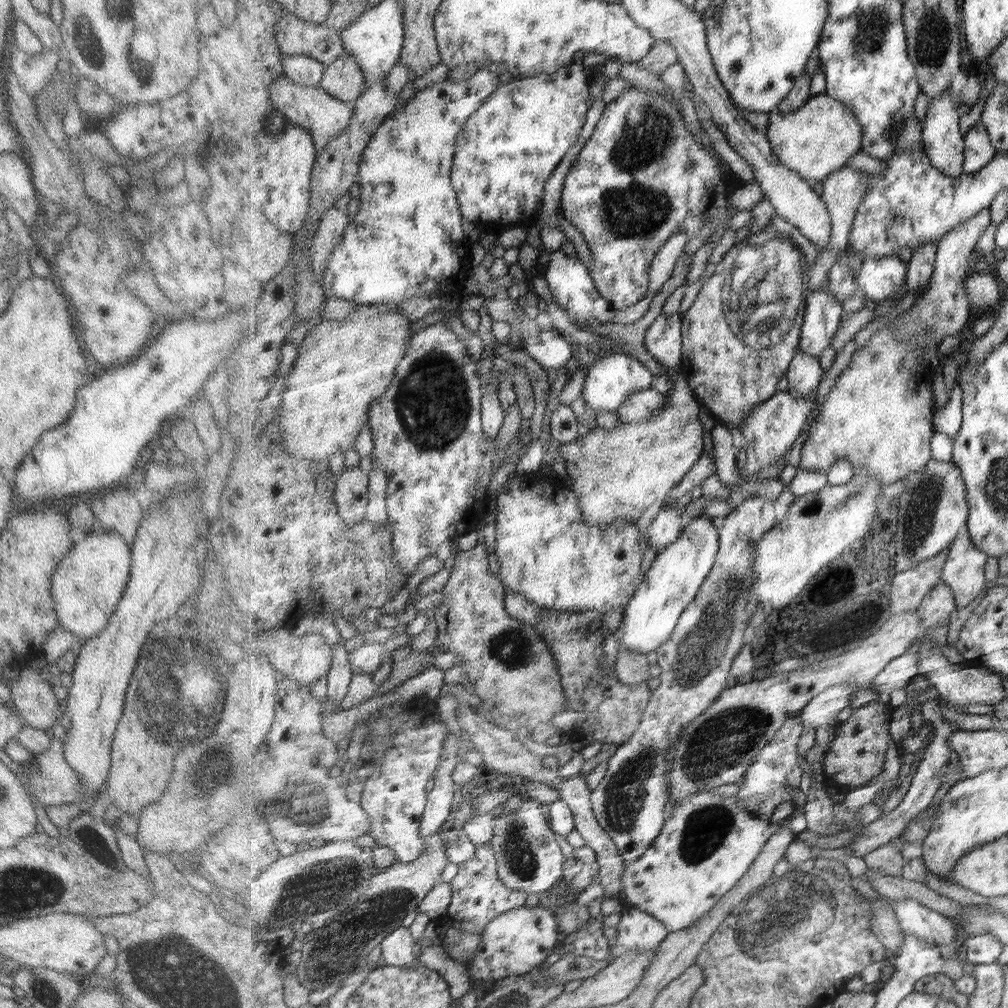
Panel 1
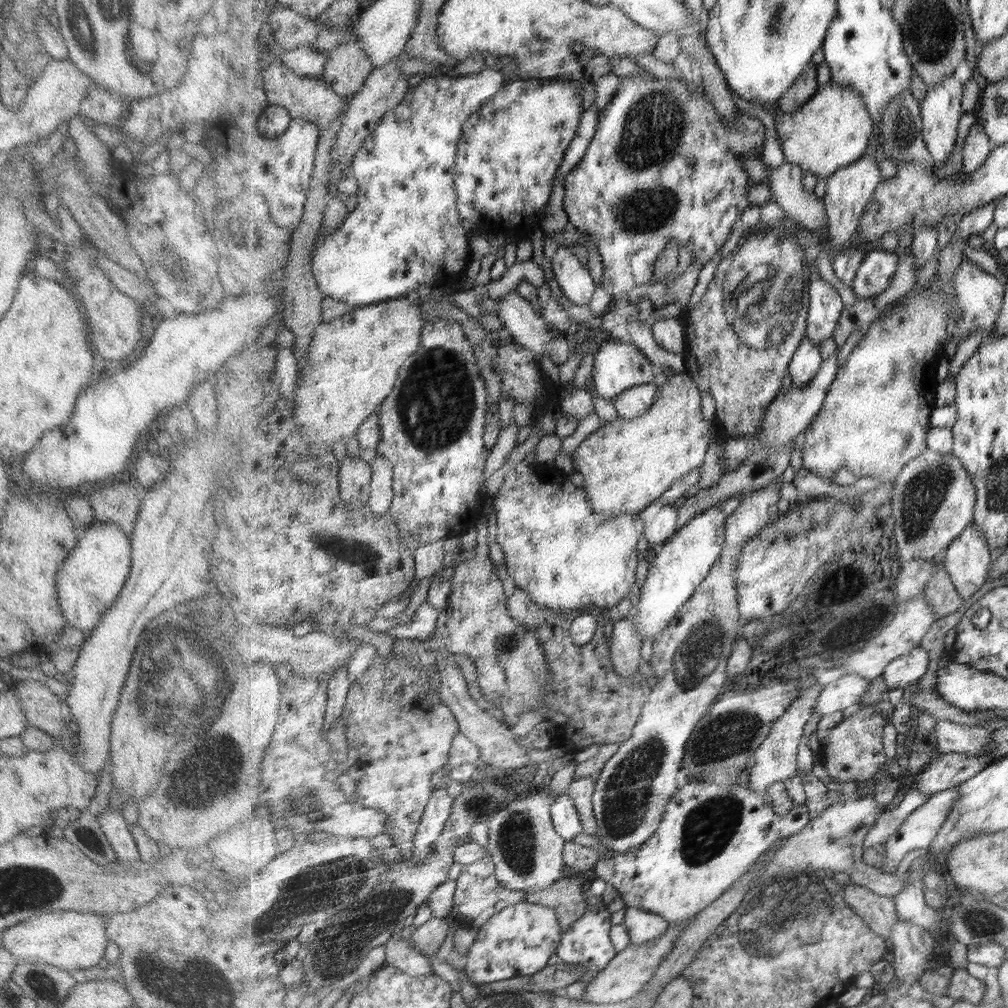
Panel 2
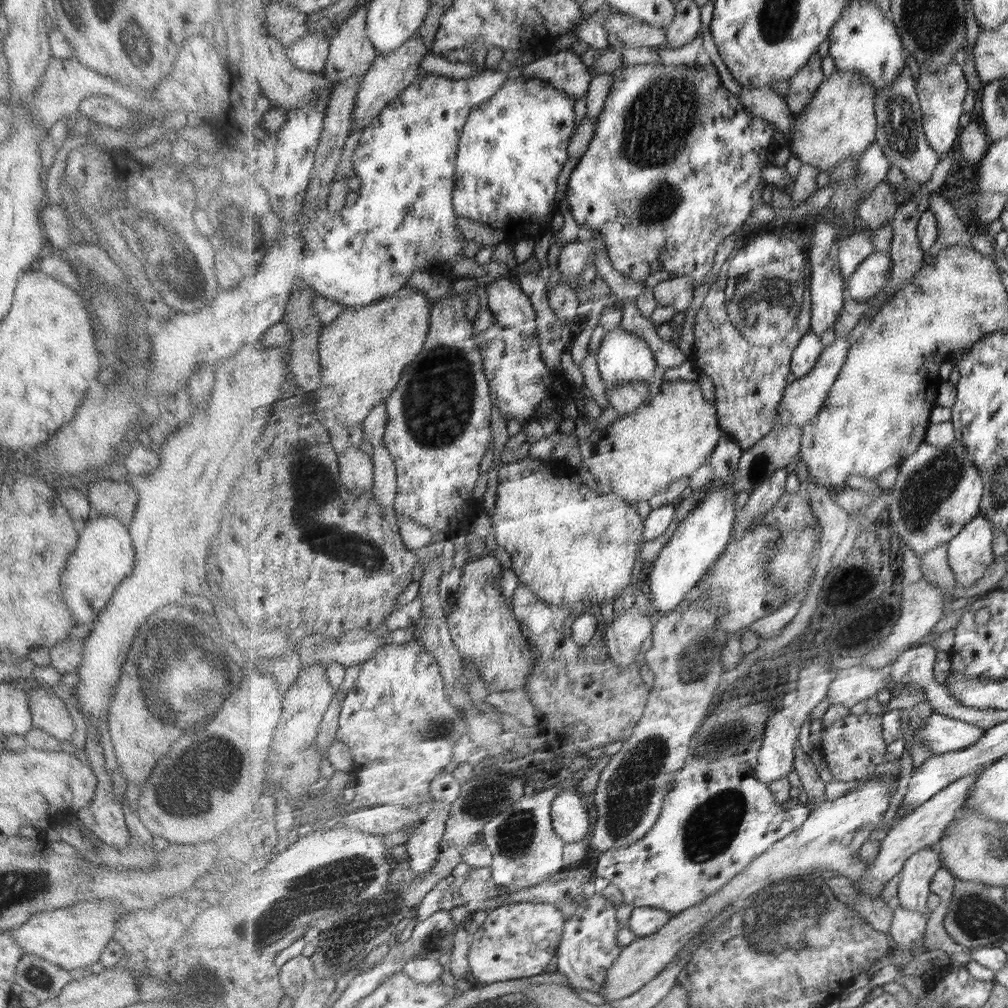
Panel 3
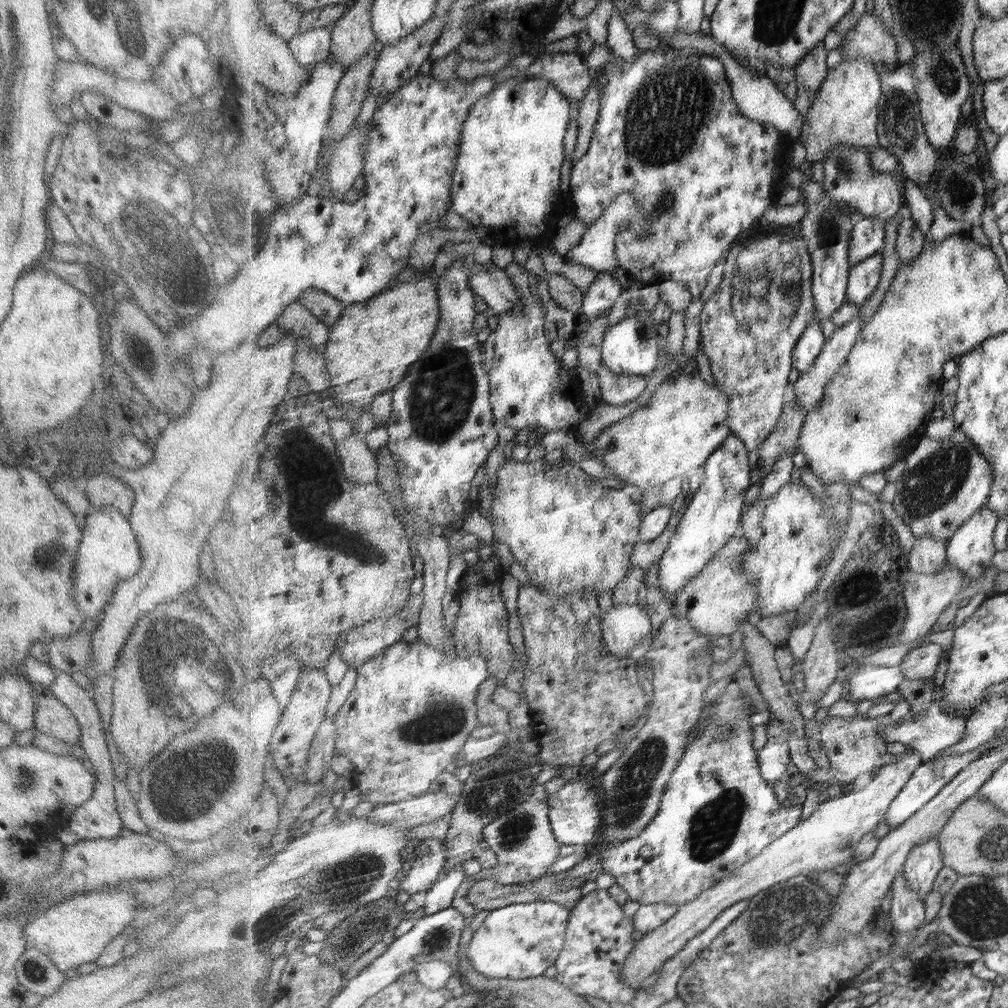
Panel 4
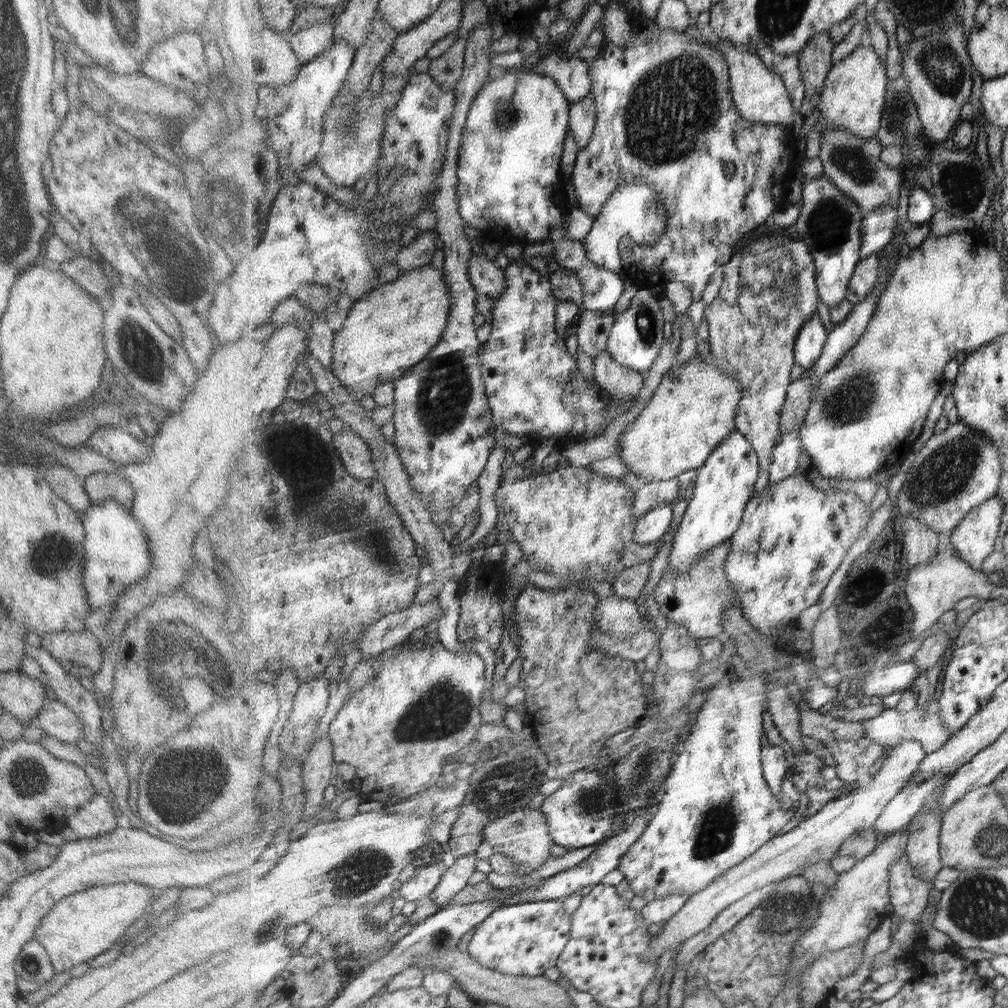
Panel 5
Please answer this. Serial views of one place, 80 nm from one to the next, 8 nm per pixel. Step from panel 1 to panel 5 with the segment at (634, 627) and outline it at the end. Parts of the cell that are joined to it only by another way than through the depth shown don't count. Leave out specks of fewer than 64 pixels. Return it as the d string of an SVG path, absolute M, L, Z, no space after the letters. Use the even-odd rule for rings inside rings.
M737 430L733 431L712 453L707 462L697 470L697 479L694 483L693 496L688 500L688 506L681 524L674 535L672 550L670 552L667 573L669 574L669 565L672 574L678 572L687 572L699 561L701 555L705 555L708 550L731 540L740 529L742 518L747 512L747 506L750 500L755 496L755 482L759 478L761 470L759 455L755 452L753 445L747 437Z

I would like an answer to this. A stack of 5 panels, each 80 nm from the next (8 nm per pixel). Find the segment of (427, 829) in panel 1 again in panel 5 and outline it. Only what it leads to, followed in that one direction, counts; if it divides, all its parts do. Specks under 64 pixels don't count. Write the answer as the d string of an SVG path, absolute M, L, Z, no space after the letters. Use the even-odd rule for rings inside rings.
M435 859L425 867L419 868L413 878L401 884L400 897L404 898L406 902L413 903L423 897L429 898L437 890L447 869L442 859Z

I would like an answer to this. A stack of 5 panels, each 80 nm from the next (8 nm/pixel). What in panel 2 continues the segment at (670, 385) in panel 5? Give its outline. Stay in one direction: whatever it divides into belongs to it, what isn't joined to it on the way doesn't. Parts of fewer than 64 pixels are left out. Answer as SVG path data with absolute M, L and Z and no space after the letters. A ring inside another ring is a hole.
M687 371L679 372L659 387L657 400L649 411L645 411L643 417L633 420L619 418L612 424L600 426L579 444L568 458L570 470L577 471L584 477L583 487L591 497L594 512L603 516L639 514L660 499L671 488L673 480L679 480L681 476L703 466L709 444L716 440L720 428L715 420L709 424L703 418L701 394Z

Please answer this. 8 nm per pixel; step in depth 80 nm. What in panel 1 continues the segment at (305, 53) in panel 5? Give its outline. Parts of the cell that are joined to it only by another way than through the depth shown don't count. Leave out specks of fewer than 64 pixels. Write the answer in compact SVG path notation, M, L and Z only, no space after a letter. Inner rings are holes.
M282 54L282 64L286 64L287 77L295 84L318 86L323 79L326 66L310 56L287 56Z

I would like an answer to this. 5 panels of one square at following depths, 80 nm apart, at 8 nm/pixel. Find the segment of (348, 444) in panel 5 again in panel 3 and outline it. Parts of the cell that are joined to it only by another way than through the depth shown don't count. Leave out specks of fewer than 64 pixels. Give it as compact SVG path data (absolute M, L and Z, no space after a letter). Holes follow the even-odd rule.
M351 445L343 453L339 453L338 463L343 484L352 494L363 494L373 488L375 462L372 456Z

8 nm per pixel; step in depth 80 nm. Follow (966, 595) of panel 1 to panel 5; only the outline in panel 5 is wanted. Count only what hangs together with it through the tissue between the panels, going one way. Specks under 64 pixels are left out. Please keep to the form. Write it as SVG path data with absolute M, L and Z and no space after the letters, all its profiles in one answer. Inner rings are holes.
M996 496L981 503L958 524L951 536L959 557L973 568L982 570L985 559L995 553L1005 503Z

